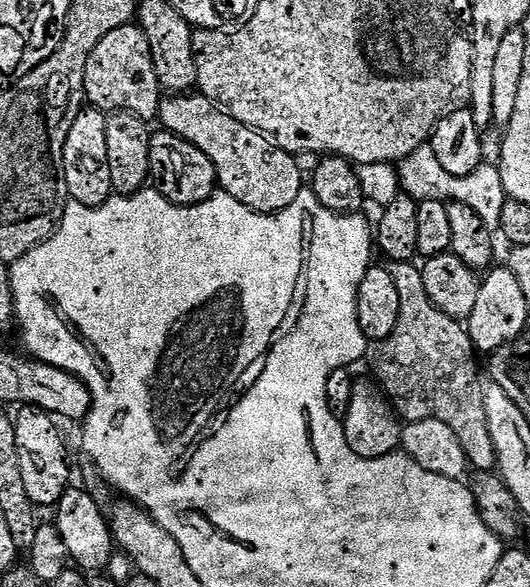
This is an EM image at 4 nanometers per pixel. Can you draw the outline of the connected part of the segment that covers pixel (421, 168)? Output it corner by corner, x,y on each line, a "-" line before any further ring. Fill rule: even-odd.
429,145
418,147
397,165
400,189
418,201
457,201
472,207
492,231
498,231
504,202
509,198
503,188
498,165
485,162
472,174
459,176
446,172

